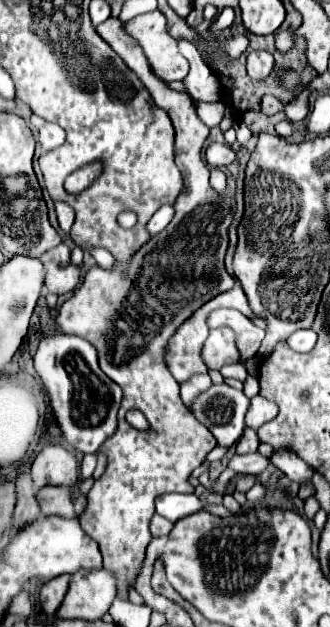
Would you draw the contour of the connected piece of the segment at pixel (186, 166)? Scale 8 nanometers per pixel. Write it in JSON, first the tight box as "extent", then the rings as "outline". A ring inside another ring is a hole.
{"extent":[57,18,235,598],"outline":[[[121,18],[105,20],[103,24],[97,26],[97,32],[123,58],[123,62],[143,80],[143,84],[153,96],[153,102],[171,116],[175,126],[175,162],[185,182],[183,192],[175,201],[175,216],[169,222],[169,226],[160,234],[151,236],[151,240],[133,254],[131,262],[127,264],[115,262],[111,270],[105,270],[101,266],[91,266],[85,272],[83,282],[73,290],[71,298],[61,304],[61,310],[57,316],[57,330],[65,334],[79,334],[87,342],[91,342],[97,348],[101,370],[113,382],[117,382],[123,390],[123,400],[119,408],[119,428],[115,436],[107,438],[107,442],[103,442],[101,446],[101,450],[107,454],[107,462],[109,462],[107,470],[103,472],[101,478],[95,480],[93,488],[89,490],[87,510],[79,520],[83,530],[99,544],[103,554],[103,566],[109,570],[115,570],[117,588],[119,588],[117,594],[121,598],[127,598],[127,586],[133,586],[133,580],[145,558],[145,548],[151,540],[149,522],[155,514],[155,498],[169,492],[193,494],[195,488],[189,484],[189,476],[195,468],[203,464],[205,456],[217,446],[213,434],[201,422],[197,422],[197,418],[183,406],[179,398],[179,384],[173,380],[165,362],[167,342],[175,334],[175,330],[183,324],[183,320],[189,318],[189,312],[195,312],[197,308],[203,306],[203,302],[211,300],[213,296],[231,290],[235,284],[235,278],[227,274],[223,264],[227,242],[229,242],[227,228],[231,224],[231,216],[229,216],[229,210],[223,206],[223,196],[209,186],[209,168],[201,156],[203,142],[209,136],[209,128],[201,124],[201,120],[197,118],[195,106],[189,94],[171,90],[167,82],[151,74],[151,66],[147,66],[147,58],[143,50],[139,50],[139,44],[135,42],[135,38],[131,38],[127,30],[123,30]],[[131,408],[137,408],[145,414],[145,418],[151,424],[147,432],[135,430],[125,420],[125,412]]]}

